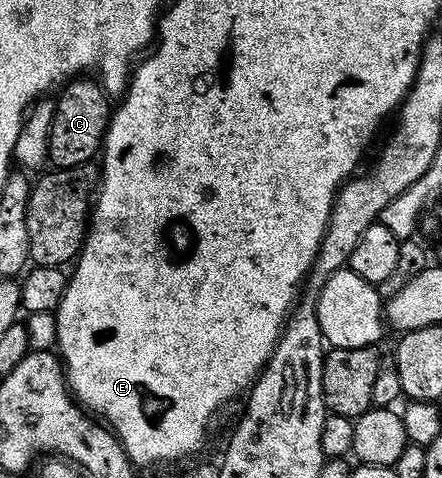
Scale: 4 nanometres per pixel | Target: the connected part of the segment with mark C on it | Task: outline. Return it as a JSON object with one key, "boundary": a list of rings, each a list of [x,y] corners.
{"boundary":[[[73,77],[60,88],[61,96],[56,96],[55,117],[51,121],[51,133],[49,134],[48,162],[54,168],[79,167],[90,162],[93,154],[96,156],[102,150],[105,141],[105,131],[109,128],[109,116],[111,114],[111,99],[106,88],[102,87],[96,78]]]}

